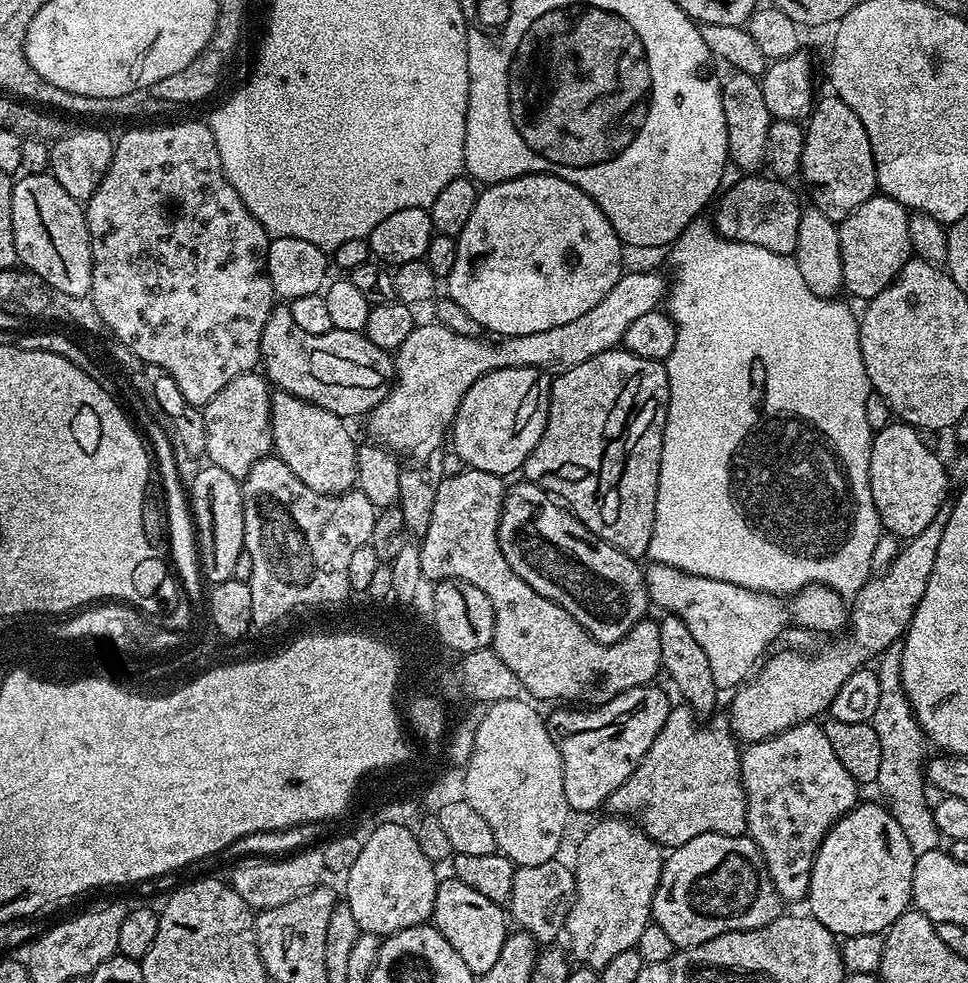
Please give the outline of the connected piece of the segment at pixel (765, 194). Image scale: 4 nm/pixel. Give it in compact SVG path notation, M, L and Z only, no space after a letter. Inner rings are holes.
M768 174L762 175L741 175L740 180L734 182L734 186L719 193L714 204L716 233L728 240L746 242L750 246L762 246L762 250L770 250L774 254L792 256L798 246L798 218L802 201L788 185L791 183Z

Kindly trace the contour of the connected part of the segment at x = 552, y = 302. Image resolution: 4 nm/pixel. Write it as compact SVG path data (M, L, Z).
M519 176L501 184L487 185L477 195L474 211L466 221L462 234L456 237L456 249L458 258L454 258L454 270L450 270L450 274L446 277L446 284L448 284L446 296L458 302L458 305L481 325L485 333L495 334L500 338L538 334L538 330L554 330L554 326L566 326L566 322L574 322L574 318L586 314L586 310L590 310L593 306L598 306L598 302L602 302L602 298L606 298L610 290L614 290L625 267L623 266L625 249L620 243L614 226L610 226L606 214L602 214L602 210L582 189L557 176Z

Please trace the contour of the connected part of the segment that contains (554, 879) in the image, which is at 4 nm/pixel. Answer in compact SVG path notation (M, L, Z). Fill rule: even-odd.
M559 859L542 862L538 866L519 866L514 876L514 890L506 905L511 919L541 945L548 946L561 939L568 923L568 912L576 899L576 873L560 864ZM512 911L512 912L511 912ZM516 919L516 920L515 920Z

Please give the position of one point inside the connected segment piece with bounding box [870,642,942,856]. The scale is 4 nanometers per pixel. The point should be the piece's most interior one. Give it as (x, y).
(901, 779)

